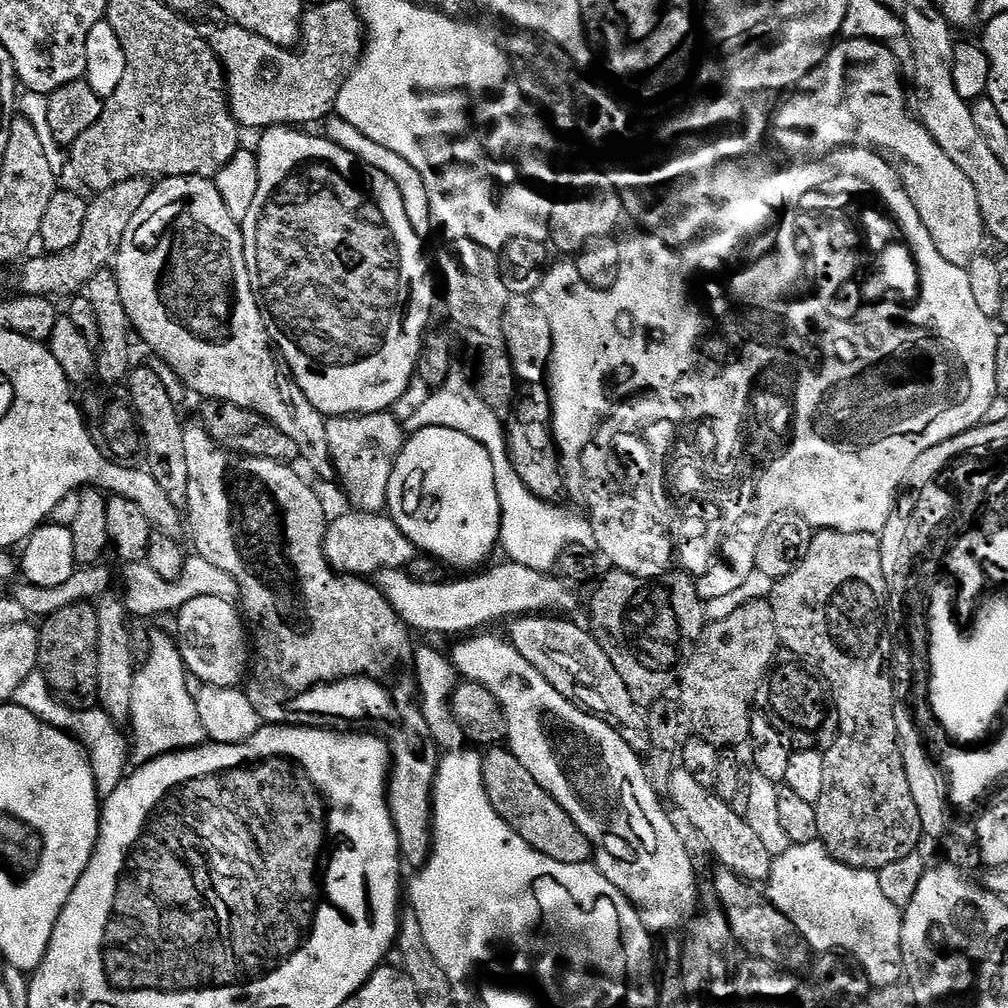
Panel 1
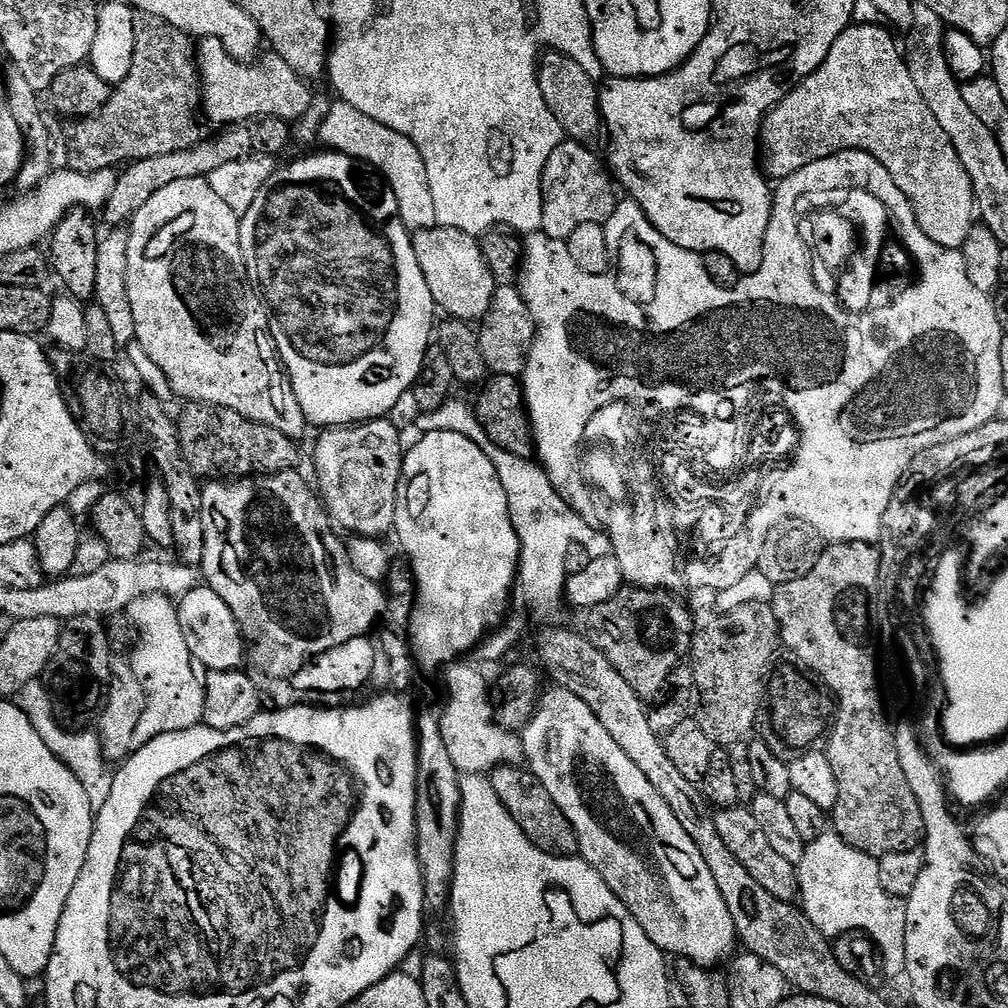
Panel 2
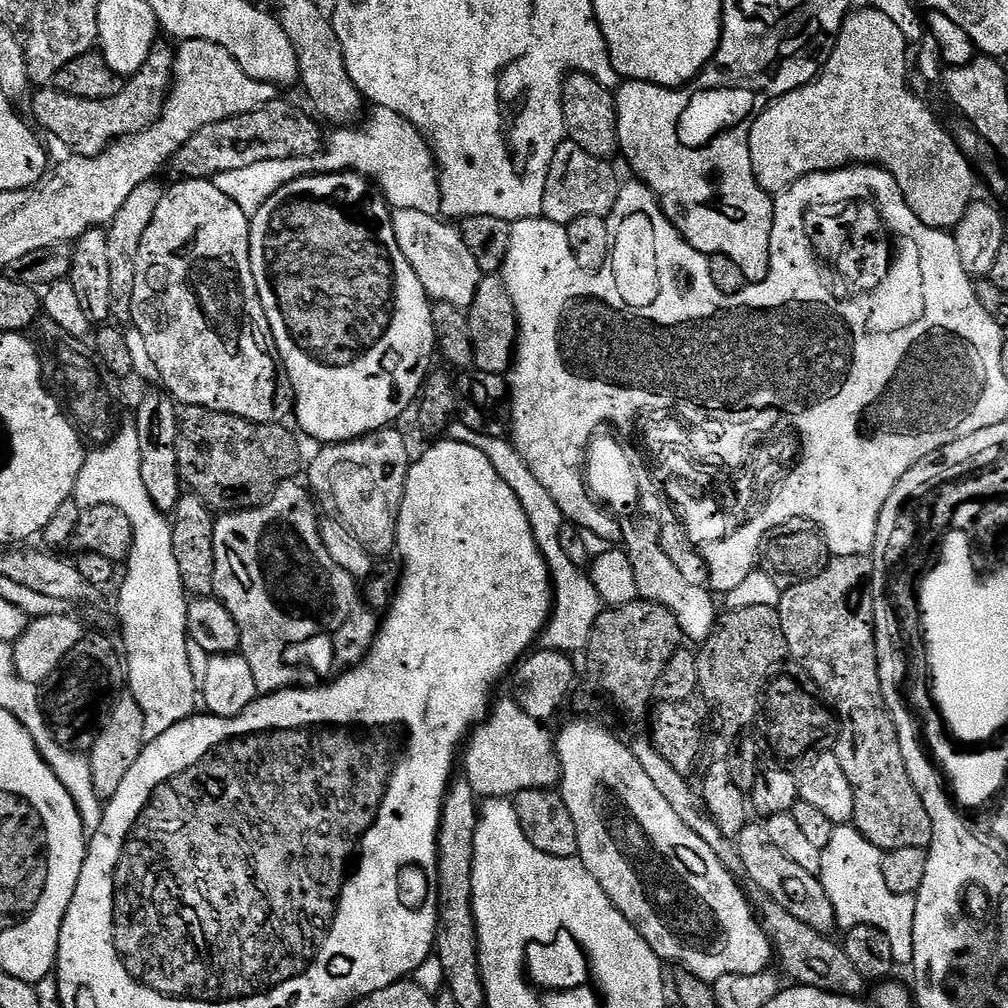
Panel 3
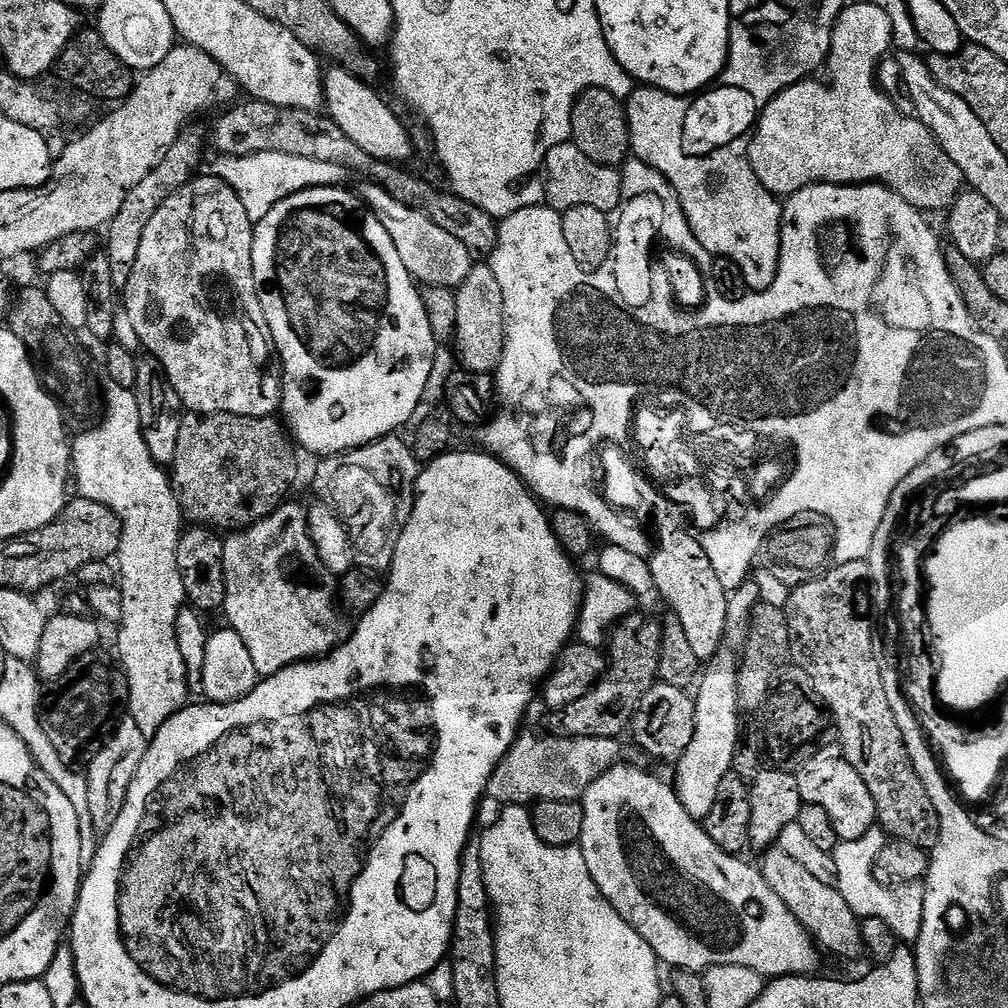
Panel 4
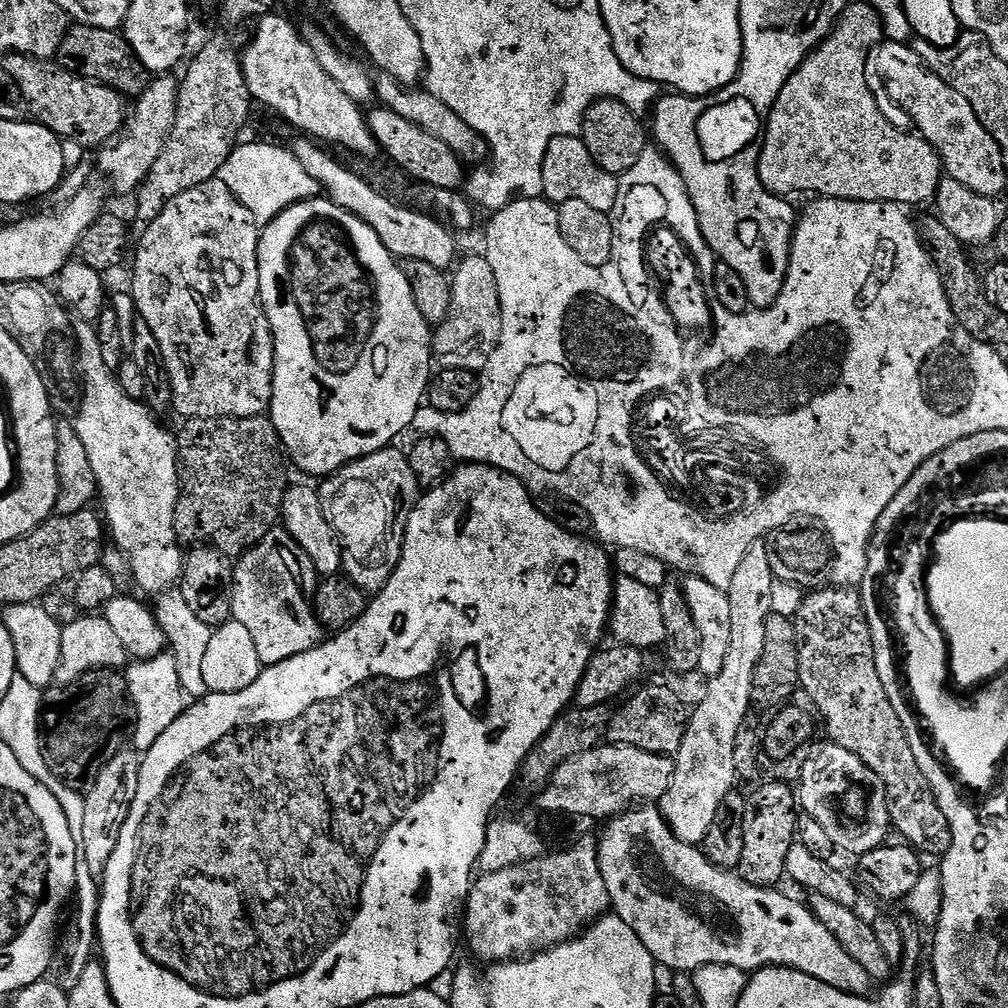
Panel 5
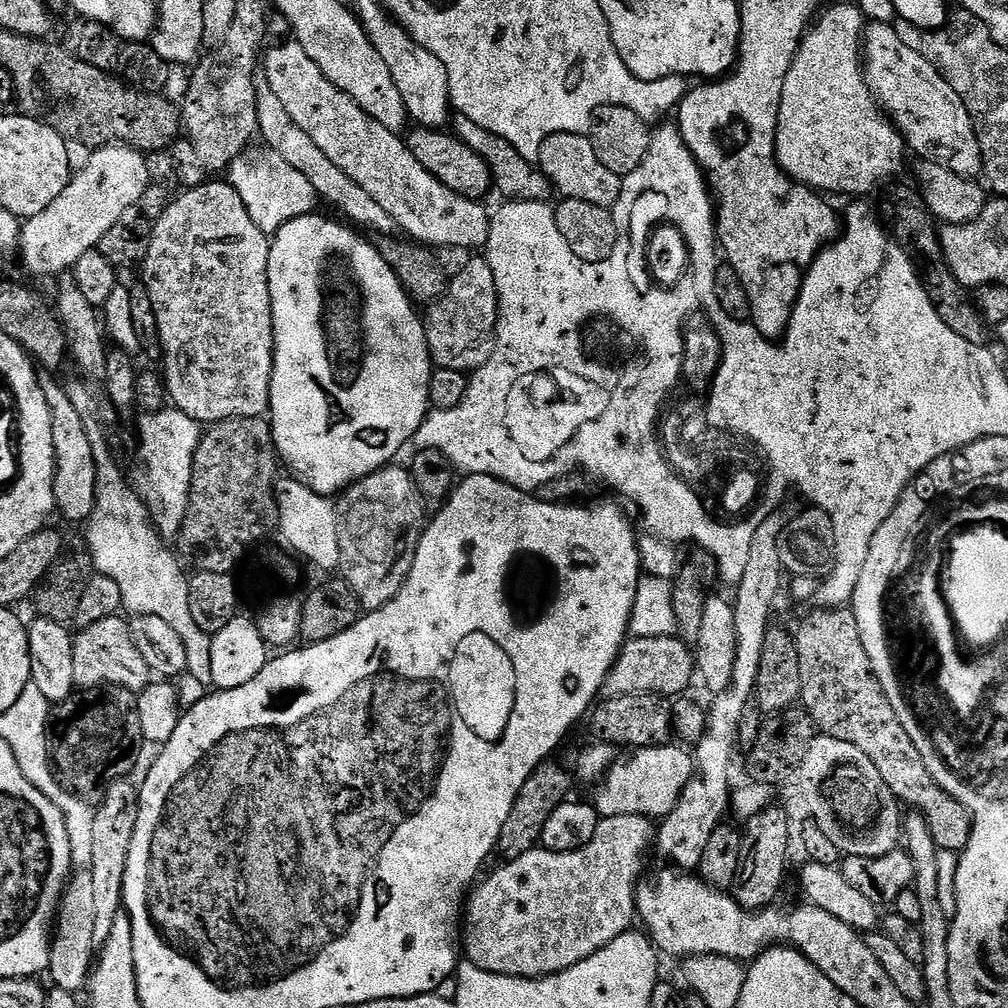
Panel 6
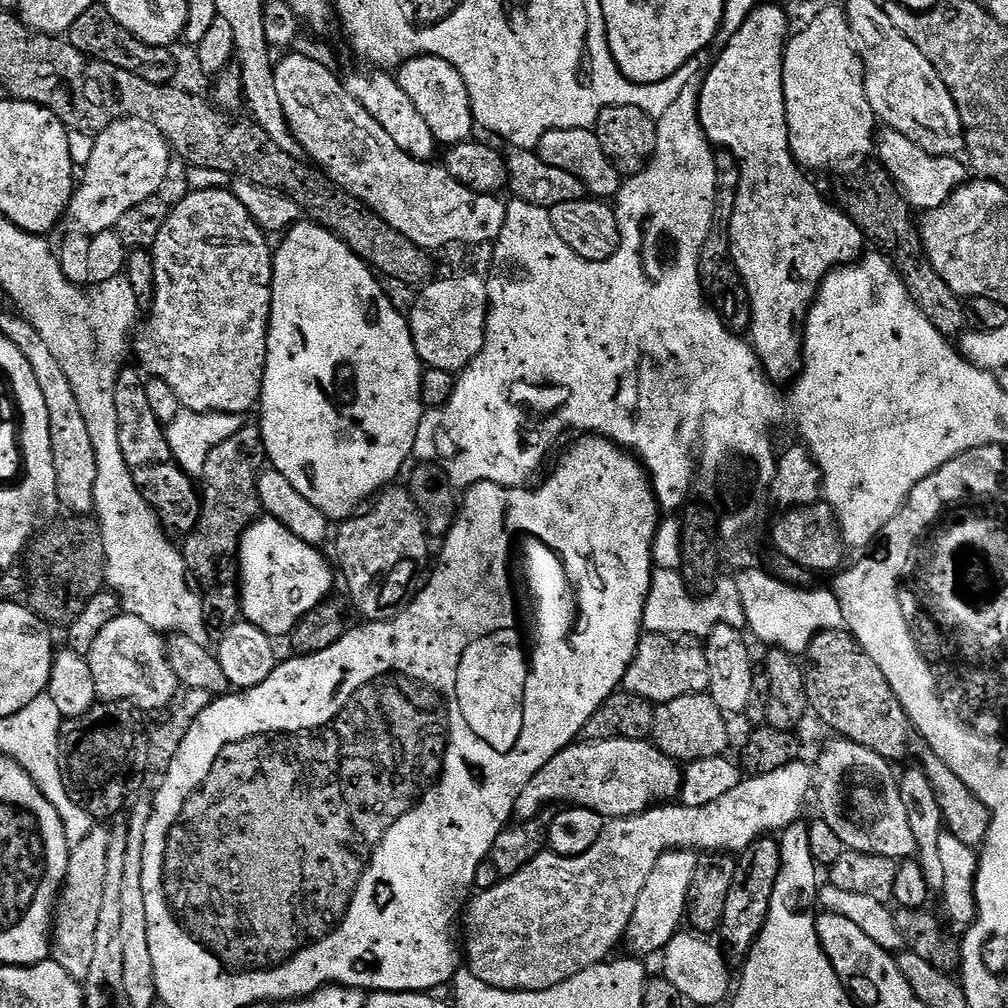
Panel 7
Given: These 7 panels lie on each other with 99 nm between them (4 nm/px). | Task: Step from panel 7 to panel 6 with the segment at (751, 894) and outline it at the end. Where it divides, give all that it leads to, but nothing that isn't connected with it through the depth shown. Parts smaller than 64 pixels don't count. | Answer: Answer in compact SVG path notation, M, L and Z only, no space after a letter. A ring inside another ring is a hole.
M777 806L764 808L746 821L742 828L742 850L736 882L730 895L748 912L759 912L777 903L776 895L788 872L788 847L794 844L794 828L788 816Z

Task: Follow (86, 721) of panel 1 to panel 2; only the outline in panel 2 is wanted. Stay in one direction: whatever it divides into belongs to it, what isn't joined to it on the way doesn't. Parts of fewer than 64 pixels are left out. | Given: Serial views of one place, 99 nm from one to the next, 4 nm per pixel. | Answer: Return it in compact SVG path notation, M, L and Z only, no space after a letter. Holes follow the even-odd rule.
M43 683L27 684L22 691L16 693L14 703L23 710L26 718L30 718L34 730L42 734L42 742L46 742L46 746L50 746L52 753L69 768L74 778L82 782L82 790L86 790L86 798L90 798L92 809L98 810L106 806L110 799L114 772L104 758L99 735L92 730L73 730L61 726L52 713L52 700L48 697L48 689Z

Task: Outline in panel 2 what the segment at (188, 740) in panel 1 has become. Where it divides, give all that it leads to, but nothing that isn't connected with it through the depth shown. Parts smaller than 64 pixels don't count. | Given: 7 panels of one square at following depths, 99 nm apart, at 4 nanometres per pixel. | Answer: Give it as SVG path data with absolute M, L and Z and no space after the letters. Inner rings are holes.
M155 594L139 596L132 603L131 616L140 641L136 644L136 653L130 656L130 663L148 696L142 722L138 722L138 731L134 733L134 749L138 749L162 734L197 727L204 719L204 686L198 676L196 680L198 668L187 649L177 605L169 597Z

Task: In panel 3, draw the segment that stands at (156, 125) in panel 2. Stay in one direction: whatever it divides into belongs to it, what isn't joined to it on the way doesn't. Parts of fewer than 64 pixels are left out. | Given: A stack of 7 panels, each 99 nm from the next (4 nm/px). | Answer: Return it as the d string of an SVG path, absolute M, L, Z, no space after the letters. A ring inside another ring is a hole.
M157 47L148 56L142 70L127 77L124 89L114 94L114 98L79 100L76 96L59 92L54 86L37 87L30 96L32 116L58 143L65 144L71 155L96 156L105 152L115 140L146 130L160 117L172 86L173 55L171 47Z

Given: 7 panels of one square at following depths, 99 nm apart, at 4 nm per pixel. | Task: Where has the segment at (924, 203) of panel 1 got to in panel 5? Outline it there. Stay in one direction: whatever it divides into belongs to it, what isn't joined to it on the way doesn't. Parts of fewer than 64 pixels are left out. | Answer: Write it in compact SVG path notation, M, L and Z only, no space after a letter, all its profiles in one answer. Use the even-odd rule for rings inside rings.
M867 2L849 3L848 9L836 20L832 27L832 33L826 37L817 48L812 51L802 62L802 66L782 86L782 94L772 103L772 109L766 121L766 127L760 145L760 181L762 186L766 186L768 192L775 196L792 198L795 192L813 192L811 195L816 198L827 198L830 200L853 200L854 202L890 202L901 206L908 204L924 204L935 201L936 191L940 185L942 177L945 175L944 165L940 155L930 146L930 142L919 134L911 131L899 132L890 121L884 117L884 112L880 109L880 104L876 101L876 96L872 93L872 88L868 85L868 72L870 76L870 57L875 53L877 44L885 39L883 24L879 15Z

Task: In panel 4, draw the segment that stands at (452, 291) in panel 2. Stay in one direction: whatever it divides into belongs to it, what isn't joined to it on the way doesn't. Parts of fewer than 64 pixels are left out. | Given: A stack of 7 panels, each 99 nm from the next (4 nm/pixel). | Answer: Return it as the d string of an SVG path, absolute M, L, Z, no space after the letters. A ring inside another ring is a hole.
M364 183L366 184L358 188L360 199L371 208L378 222L386 226L386 231L390 233L390 238L398 250L398 258L402 258L402 266L406 266L413 280L430 288L442 286L453 290L466 282L474 267L474 258L468 253L466 246L462 246L458 238L454 238L454 234L446 234L442 226L434 226L434 222L430 222L430 218L426 218L426 214L422 214L418 208L398 202L379 184Z

